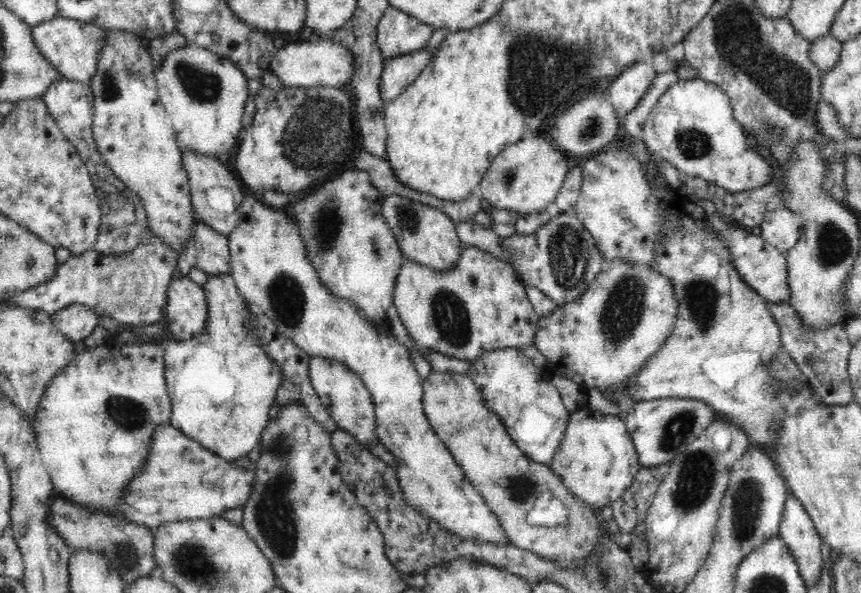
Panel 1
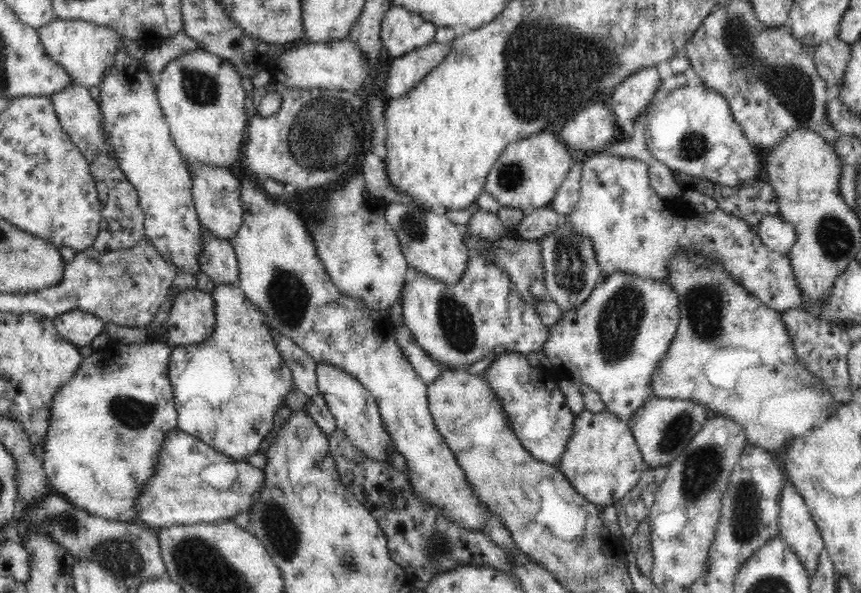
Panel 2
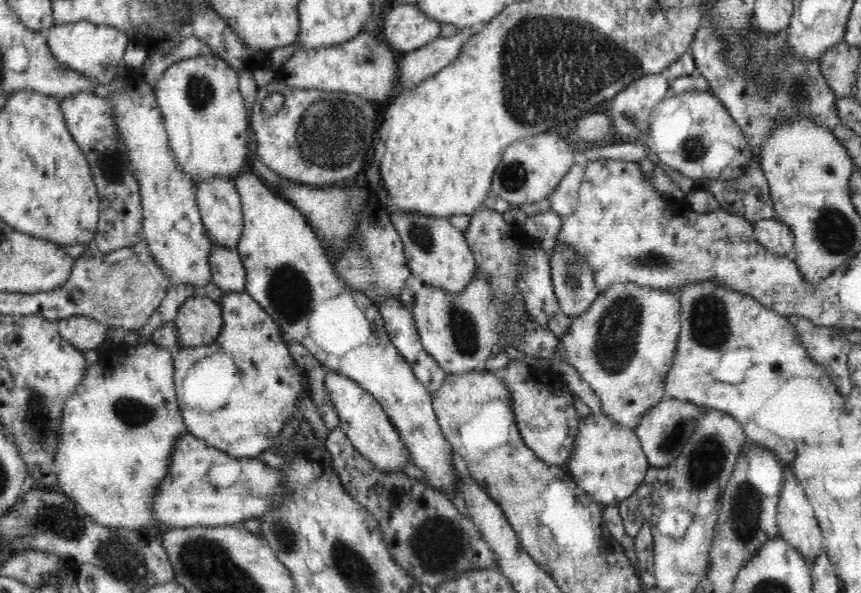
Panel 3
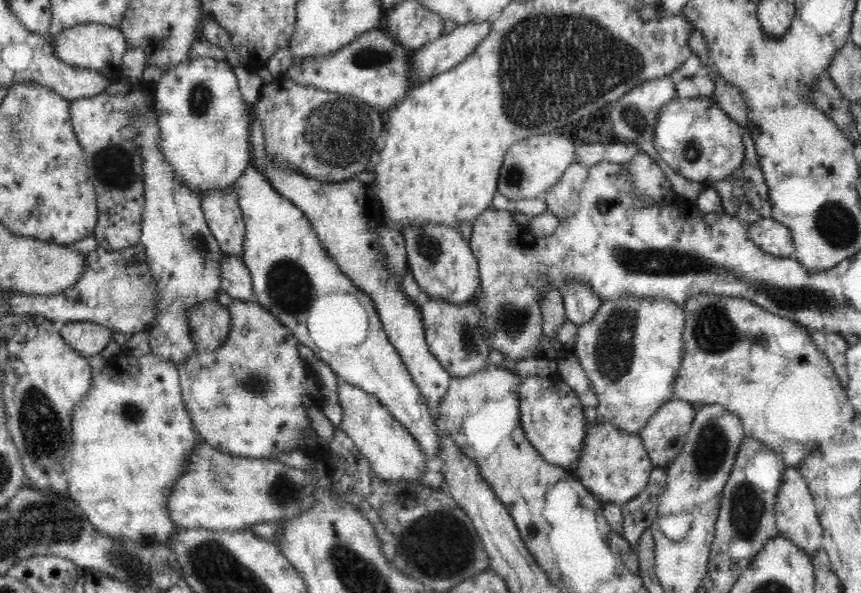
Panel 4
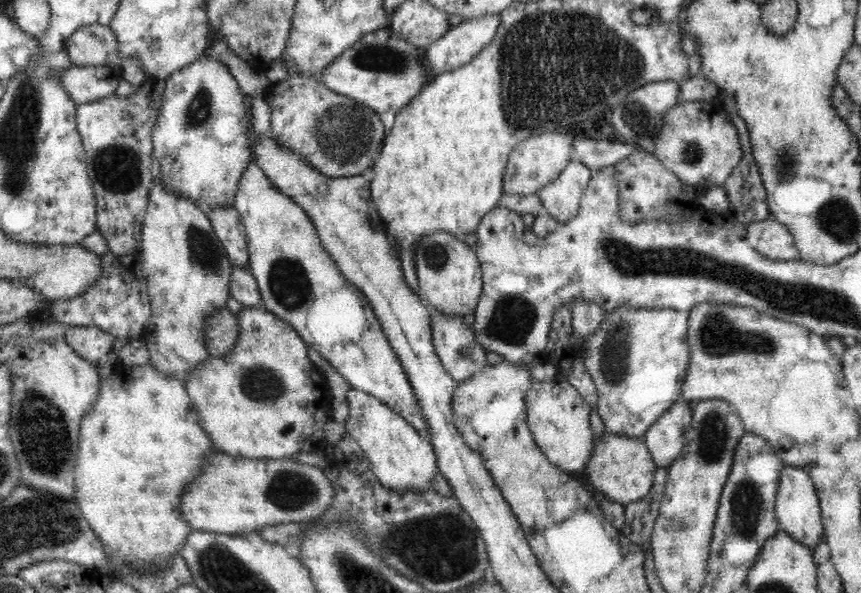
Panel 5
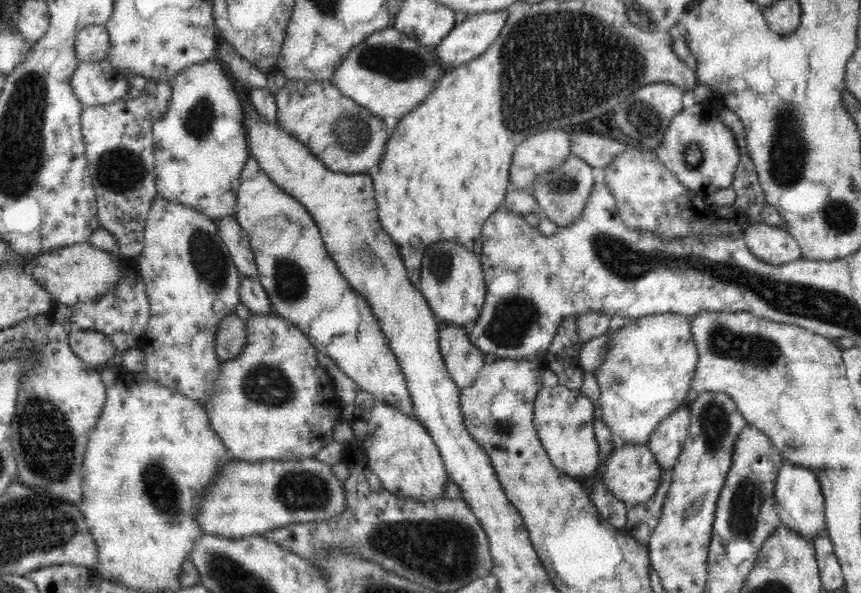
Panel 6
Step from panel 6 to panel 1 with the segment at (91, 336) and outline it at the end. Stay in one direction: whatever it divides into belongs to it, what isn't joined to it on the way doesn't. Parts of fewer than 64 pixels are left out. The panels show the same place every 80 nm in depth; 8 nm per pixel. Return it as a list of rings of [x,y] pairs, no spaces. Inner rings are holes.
[[[72,303],[51,314],[54,326],[72,342],[82,341],[98,325],[98,312]]]

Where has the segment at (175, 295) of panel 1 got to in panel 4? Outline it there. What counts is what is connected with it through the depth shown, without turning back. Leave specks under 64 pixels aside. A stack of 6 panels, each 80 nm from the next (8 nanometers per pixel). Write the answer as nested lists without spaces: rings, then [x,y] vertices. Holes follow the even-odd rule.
[[[216,300],[194,305],[187,312],[187,321],[199,350],[211,351],[224,344],[229,331],[229,312]]]

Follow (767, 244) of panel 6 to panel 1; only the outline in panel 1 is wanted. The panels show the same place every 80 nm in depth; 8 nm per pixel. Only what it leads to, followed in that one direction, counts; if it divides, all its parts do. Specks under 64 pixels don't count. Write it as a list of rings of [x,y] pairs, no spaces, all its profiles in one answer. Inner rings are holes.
[[[784,203],[766,213],[761,229],[764,241],[783,253],[796,246],[803,230],[800,215],[793,213]]]

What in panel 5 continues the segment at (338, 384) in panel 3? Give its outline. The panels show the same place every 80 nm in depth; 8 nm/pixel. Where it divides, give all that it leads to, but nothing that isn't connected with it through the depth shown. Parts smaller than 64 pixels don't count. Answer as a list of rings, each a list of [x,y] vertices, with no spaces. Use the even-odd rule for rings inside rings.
[[[356,389],[347,390],[347,401],[349,415],[344,422],[346,434],[357,440],[360,448],[369,458],[372,472],[377,479],[392,491],[432,489],[431,480],[439,471],[439,465],[431,441],[424,438],[420,431],[404,420],[403,416],[367,392]]]

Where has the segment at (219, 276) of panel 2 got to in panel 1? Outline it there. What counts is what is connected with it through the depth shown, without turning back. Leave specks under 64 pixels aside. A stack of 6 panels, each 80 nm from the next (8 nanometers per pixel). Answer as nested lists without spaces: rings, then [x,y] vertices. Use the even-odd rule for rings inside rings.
[[[194,221],[192,238],[179,252],[177,272],[188,277],[190,268],[203,270],[206,275],[231,274],[231,258],[229,257],[229,239],[216,233],[205,222]]]

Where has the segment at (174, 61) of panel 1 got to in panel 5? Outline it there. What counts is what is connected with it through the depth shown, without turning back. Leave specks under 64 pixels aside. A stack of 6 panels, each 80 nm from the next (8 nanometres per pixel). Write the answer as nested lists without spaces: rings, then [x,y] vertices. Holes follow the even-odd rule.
[[[205,54],[184,68],[175,70],[164,83],[164,102],[152,132],[153,156],[160,183],[166,191],[180,193],[196,201],[196,206],[205,210],[220,205],[232,205],[240,179],[252,160],[249,144],[252,132],[249,101],[240,91],[229,68],[222,61]]]

